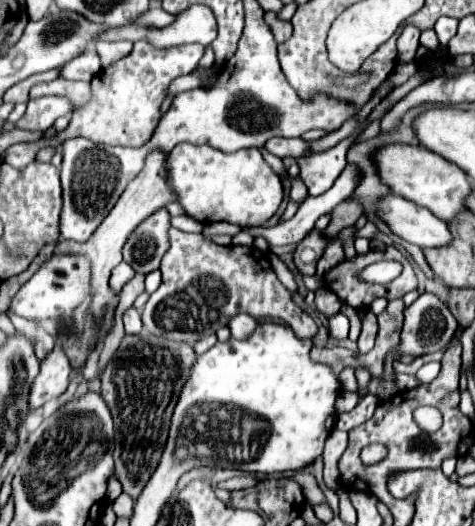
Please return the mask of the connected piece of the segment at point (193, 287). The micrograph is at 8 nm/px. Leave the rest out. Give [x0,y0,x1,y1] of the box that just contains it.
[141,227,317,343]

